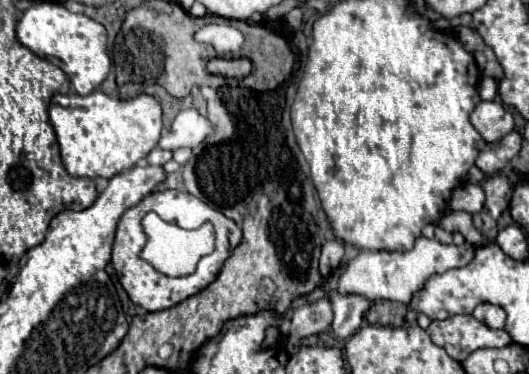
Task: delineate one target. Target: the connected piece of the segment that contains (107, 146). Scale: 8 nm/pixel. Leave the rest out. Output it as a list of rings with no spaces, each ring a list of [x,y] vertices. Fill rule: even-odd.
[[[91,92],[87,96],[79,94],[55,94],[49,104],[49,118],[57,132],[57,142],[61,148],[61,158],[65,170],[77,178],[113,178],[115,174],[133,168],[139,160],[143,160],[161,138],[161,106],[153,96],[141,94],[131,100],[109,98],[105,92]]]

